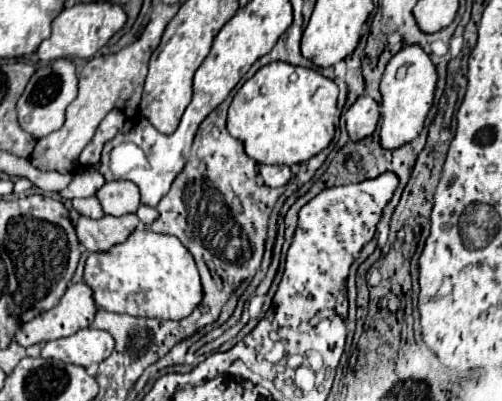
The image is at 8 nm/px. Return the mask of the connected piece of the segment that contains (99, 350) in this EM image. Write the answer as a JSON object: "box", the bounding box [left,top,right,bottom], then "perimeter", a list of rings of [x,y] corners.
{"box":[41,328,115,368],"perimeter":[[[83,328],[75,334],[59,340],[51,340],[43,346],[41,358],[55,358],[67,364],[77,364],[87,368],[93,362],[103,362],[107,356],[111,356],[115,348],[115,340],[105,330],[95,328]]]}

